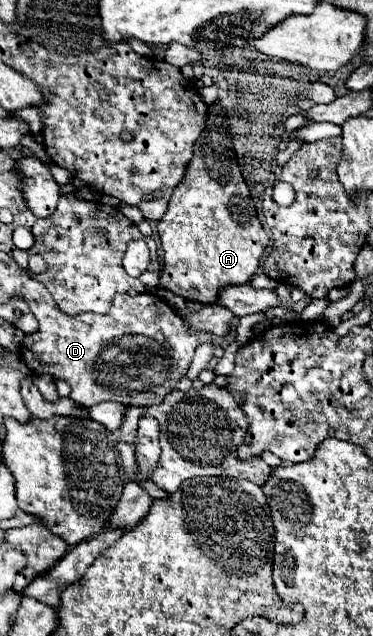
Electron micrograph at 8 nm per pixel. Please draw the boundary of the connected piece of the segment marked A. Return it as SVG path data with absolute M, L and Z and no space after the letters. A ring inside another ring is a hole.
M219 101L211 103L203 133L195 141L195 151L193 151L195 163L193 159L189 161L183 181L173 189L167 213L157 223L157 231L163 247L163 269L161 269L159 285L165 287L167 291L173 291L175 295L181 295L185 299L193 299L199 303L215 303L219 289L225 285L249 283L251 275L259 267L259 259L263 257L269 245L269 235L263 231L257 219L255 203L251 201L249 187L245 185L245 179L241 175L237 155L233 149L233 135L229 127L231 127L231 117L227 109Z

